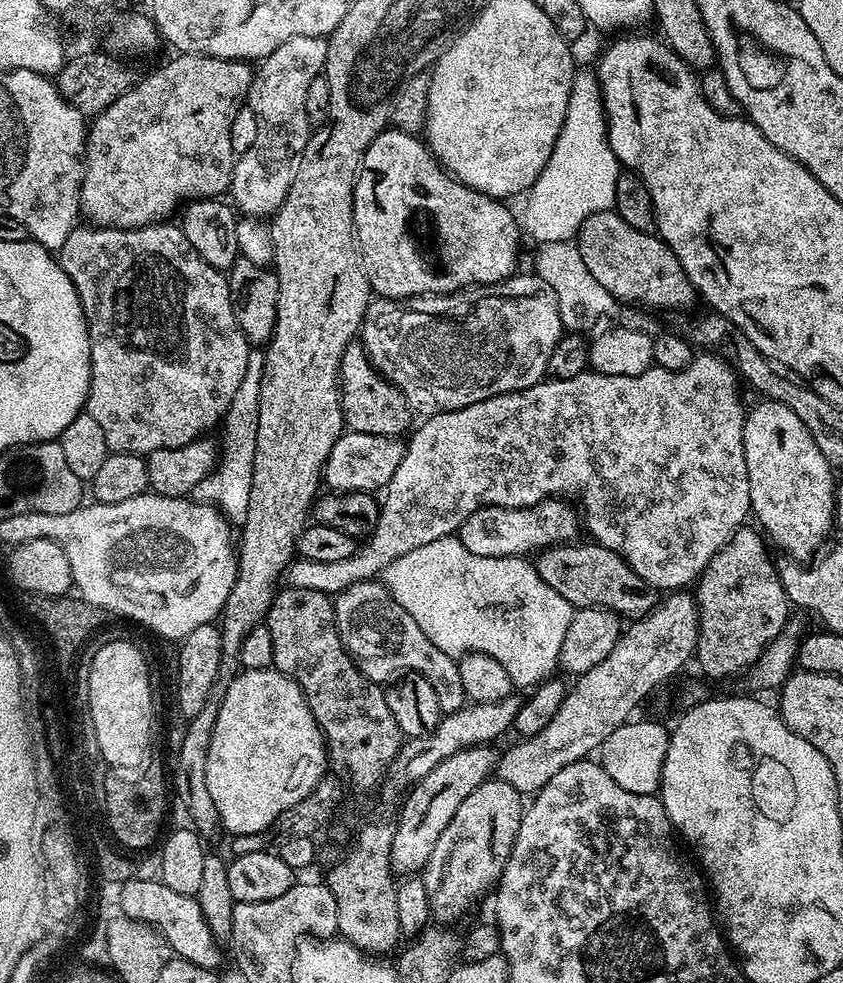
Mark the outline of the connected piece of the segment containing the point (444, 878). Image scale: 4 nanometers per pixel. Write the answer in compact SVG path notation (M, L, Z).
M489 778L458 806L458 814L450 818L450 826L442 830L438 842L434 845L434 850L430 853L430 858L424 864L422 875L424 885L430 898L430 910L432 911L432 920L436 922L452 922L448 920L460 920L484 895L493 891L497 883L501 867L506 859L505 853L496 850L496 826L498 824L498 814L508 809L509 814L514 820L519 819L522 814L522 793L514 790L506 782L499 778Z

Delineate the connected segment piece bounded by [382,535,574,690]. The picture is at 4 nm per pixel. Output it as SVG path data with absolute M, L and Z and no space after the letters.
M450 535L418 550L410 550L410 554L402 554L402 558L386 564L382 582L398 606L402 606L402 610L422 626L422 634L426 634L438 650L457 658L467 656L469 652L486 654L504 667L517 689L528 690L543 684L557 671L562 642L574 609L562 594L557 594L542 582L535 563L525 557L486 558L482 554L470 554L459 538Z

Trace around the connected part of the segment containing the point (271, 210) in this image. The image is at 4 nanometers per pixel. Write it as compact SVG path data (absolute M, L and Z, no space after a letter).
M292 37L289 41L282 42L269 56L260 60L255 69L246 104L249 109L252 107L252 112L256 115L256 137L244 153L242 151L239 153L232 171L230 189L231 203L245 217L275 216L294 182L294 174L298 174L298 166L302 162L302 154L306 150L310 135L310 125L306 118L306 90L310 82L314 82L314 78L323 73L327 49L328 42L325 37Z

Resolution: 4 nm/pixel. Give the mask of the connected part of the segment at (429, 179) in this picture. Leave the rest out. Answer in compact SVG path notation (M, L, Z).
M387 127L383 132L370 142L366 154L360 163L360 173L356 175L354 186L354 202L352 203L352 227L356 234L356 247L360 253L360 261L364 267L364 273L368 284L372 287L377 297L385 300L407 301L409 298L423 298L442 294L443 292L456 292L460 288L471 288L478 284L501 284L502 281L517 275L516 259L520 256L520 238L522 228L518 223L517 213L512 213L507 208L503 199L487 196L462 181L451 176L436 160L436 155L419 135L410 132L399 132L397 128Z

